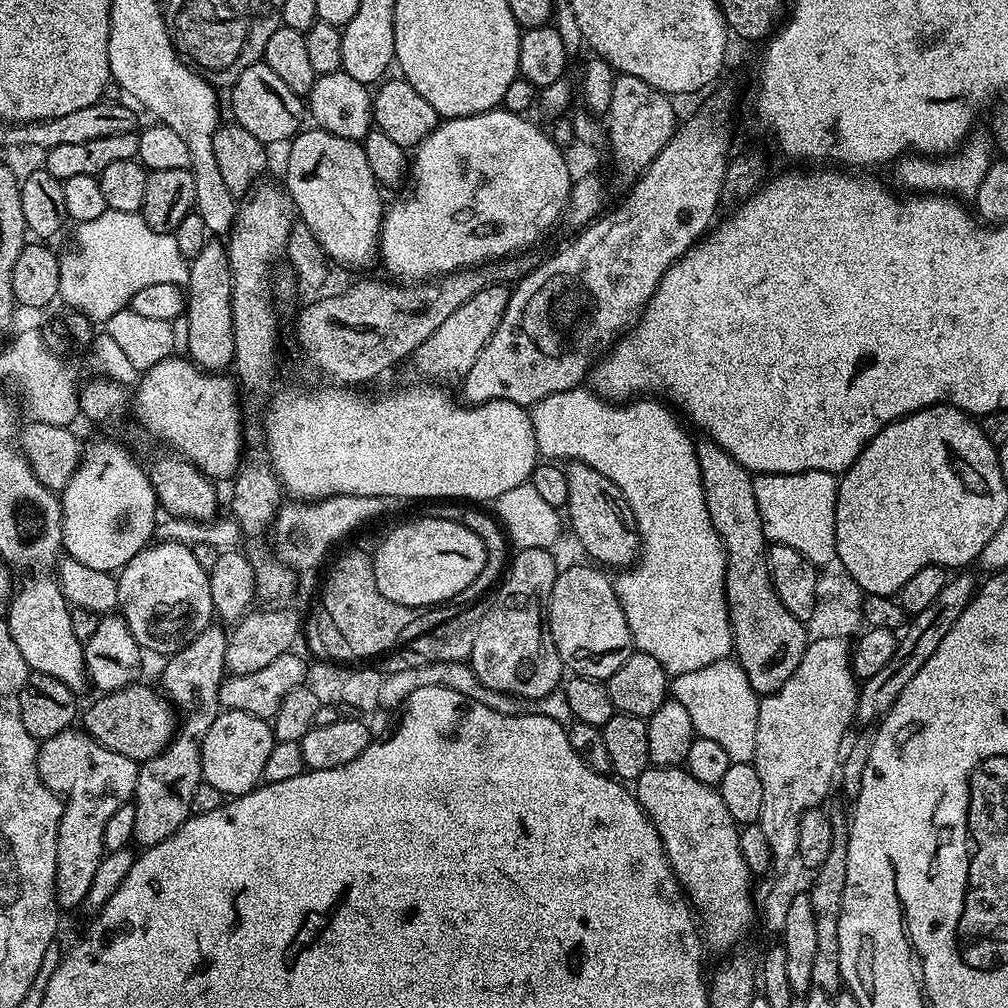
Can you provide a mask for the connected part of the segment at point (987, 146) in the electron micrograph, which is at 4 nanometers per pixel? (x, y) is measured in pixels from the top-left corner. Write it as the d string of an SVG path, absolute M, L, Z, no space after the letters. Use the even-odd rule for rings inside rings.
M978 132L969 135L960 151L943 157L921 158L916 154L905 154L892 166L897 184L908 194L953 194L962 200L972 200L976 190L985 180L992 163L993 147L991 137Z

